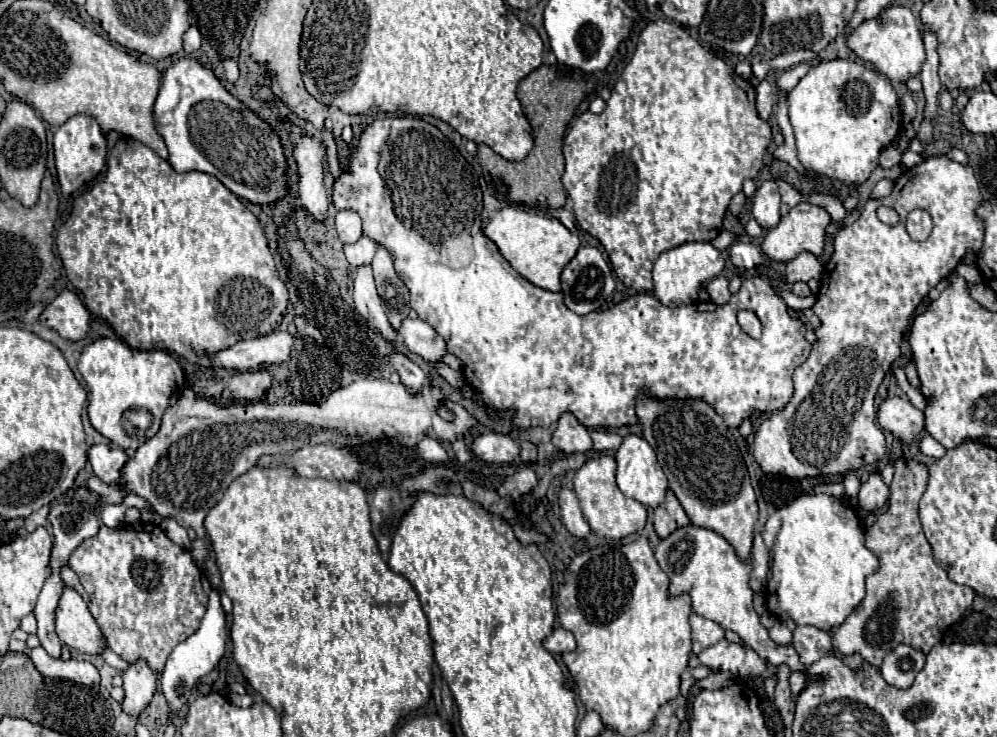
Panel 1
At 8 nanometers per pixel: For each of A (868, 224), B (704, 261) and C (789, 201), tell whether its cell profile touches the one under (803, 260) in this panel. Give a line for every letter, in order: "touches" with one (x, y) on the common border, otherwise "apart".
A: touches (821, 273)
B: apart
C: apart

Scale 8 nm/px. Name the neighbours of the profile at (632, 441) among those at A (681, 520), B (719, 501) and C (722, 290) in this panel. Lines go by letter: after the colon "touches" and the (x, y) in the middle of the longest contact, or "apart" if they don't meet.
A: touches (663, 501)
B: touches (657, 460)
C: apart

